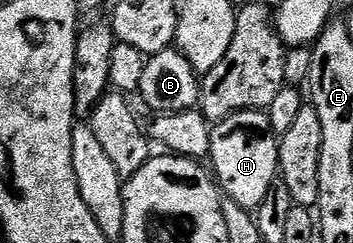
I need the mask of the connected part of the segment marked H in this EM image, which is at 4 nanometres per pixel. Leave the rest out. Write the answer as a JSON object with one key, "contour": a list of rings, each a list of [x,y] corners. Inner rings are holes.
{"contour":[[[262,109],[234,111],[224,119],[219,119],[210,128],[210,153],[208,156],[212,174],[225,198],[236,201],[245,211],[253,212],[262,203],[270,186],[279,178],[278,139],[270,130],[270,117]]]}

